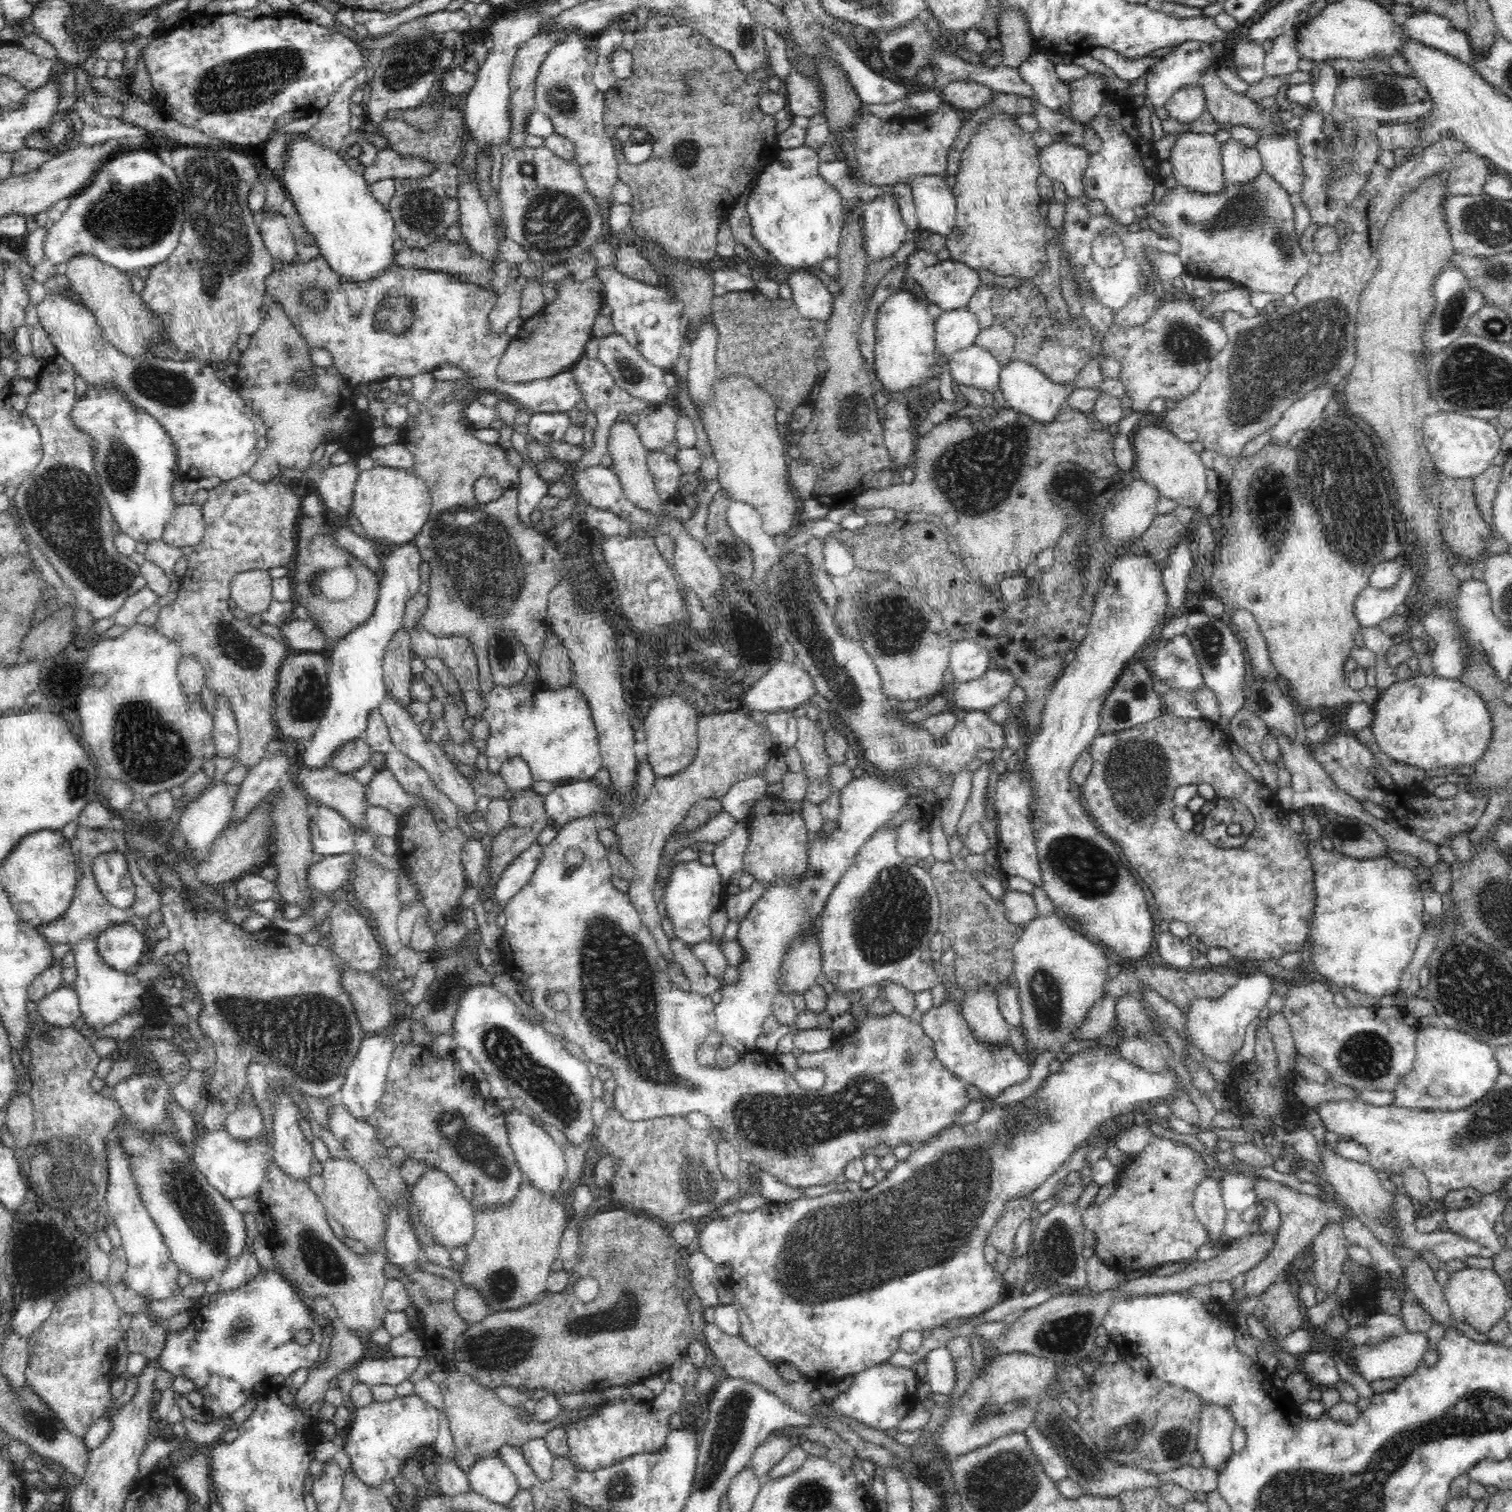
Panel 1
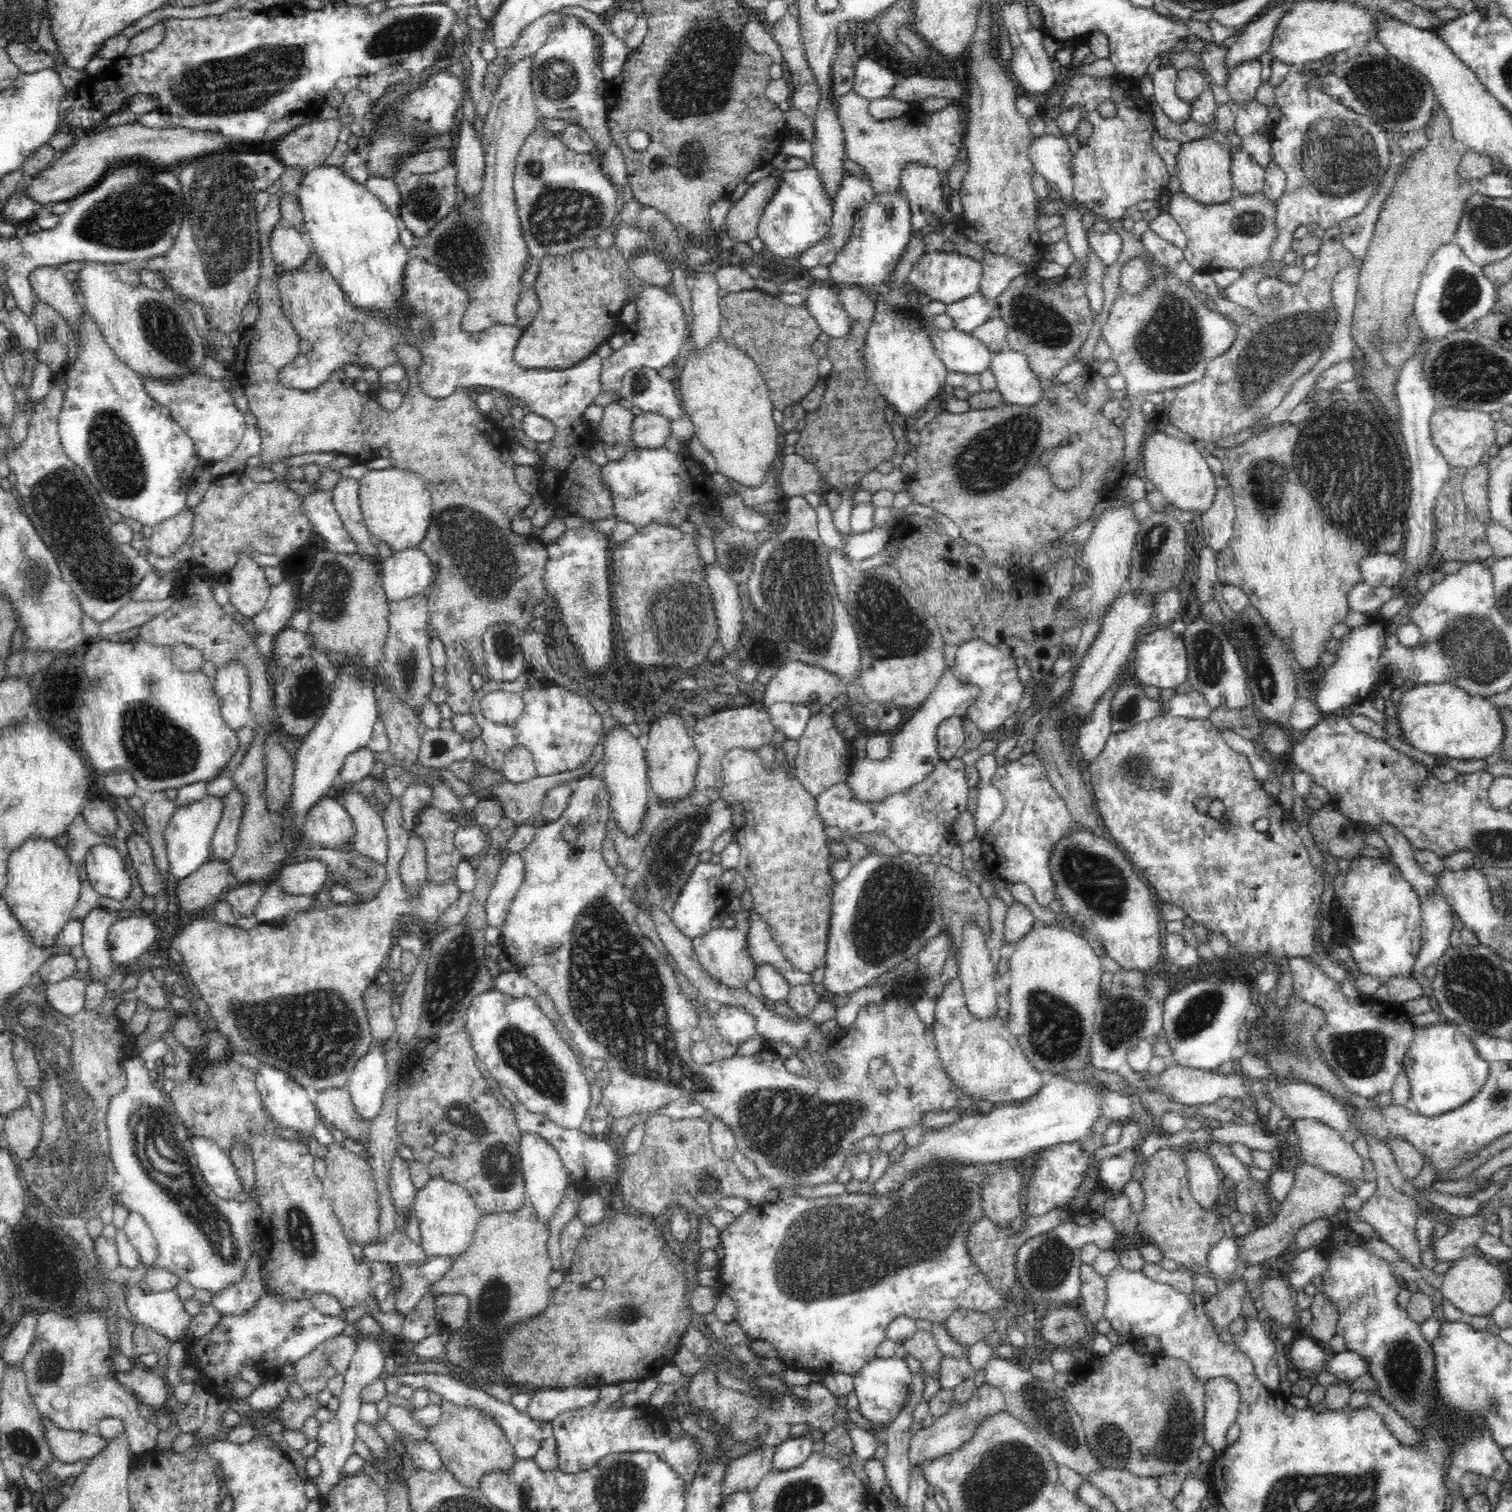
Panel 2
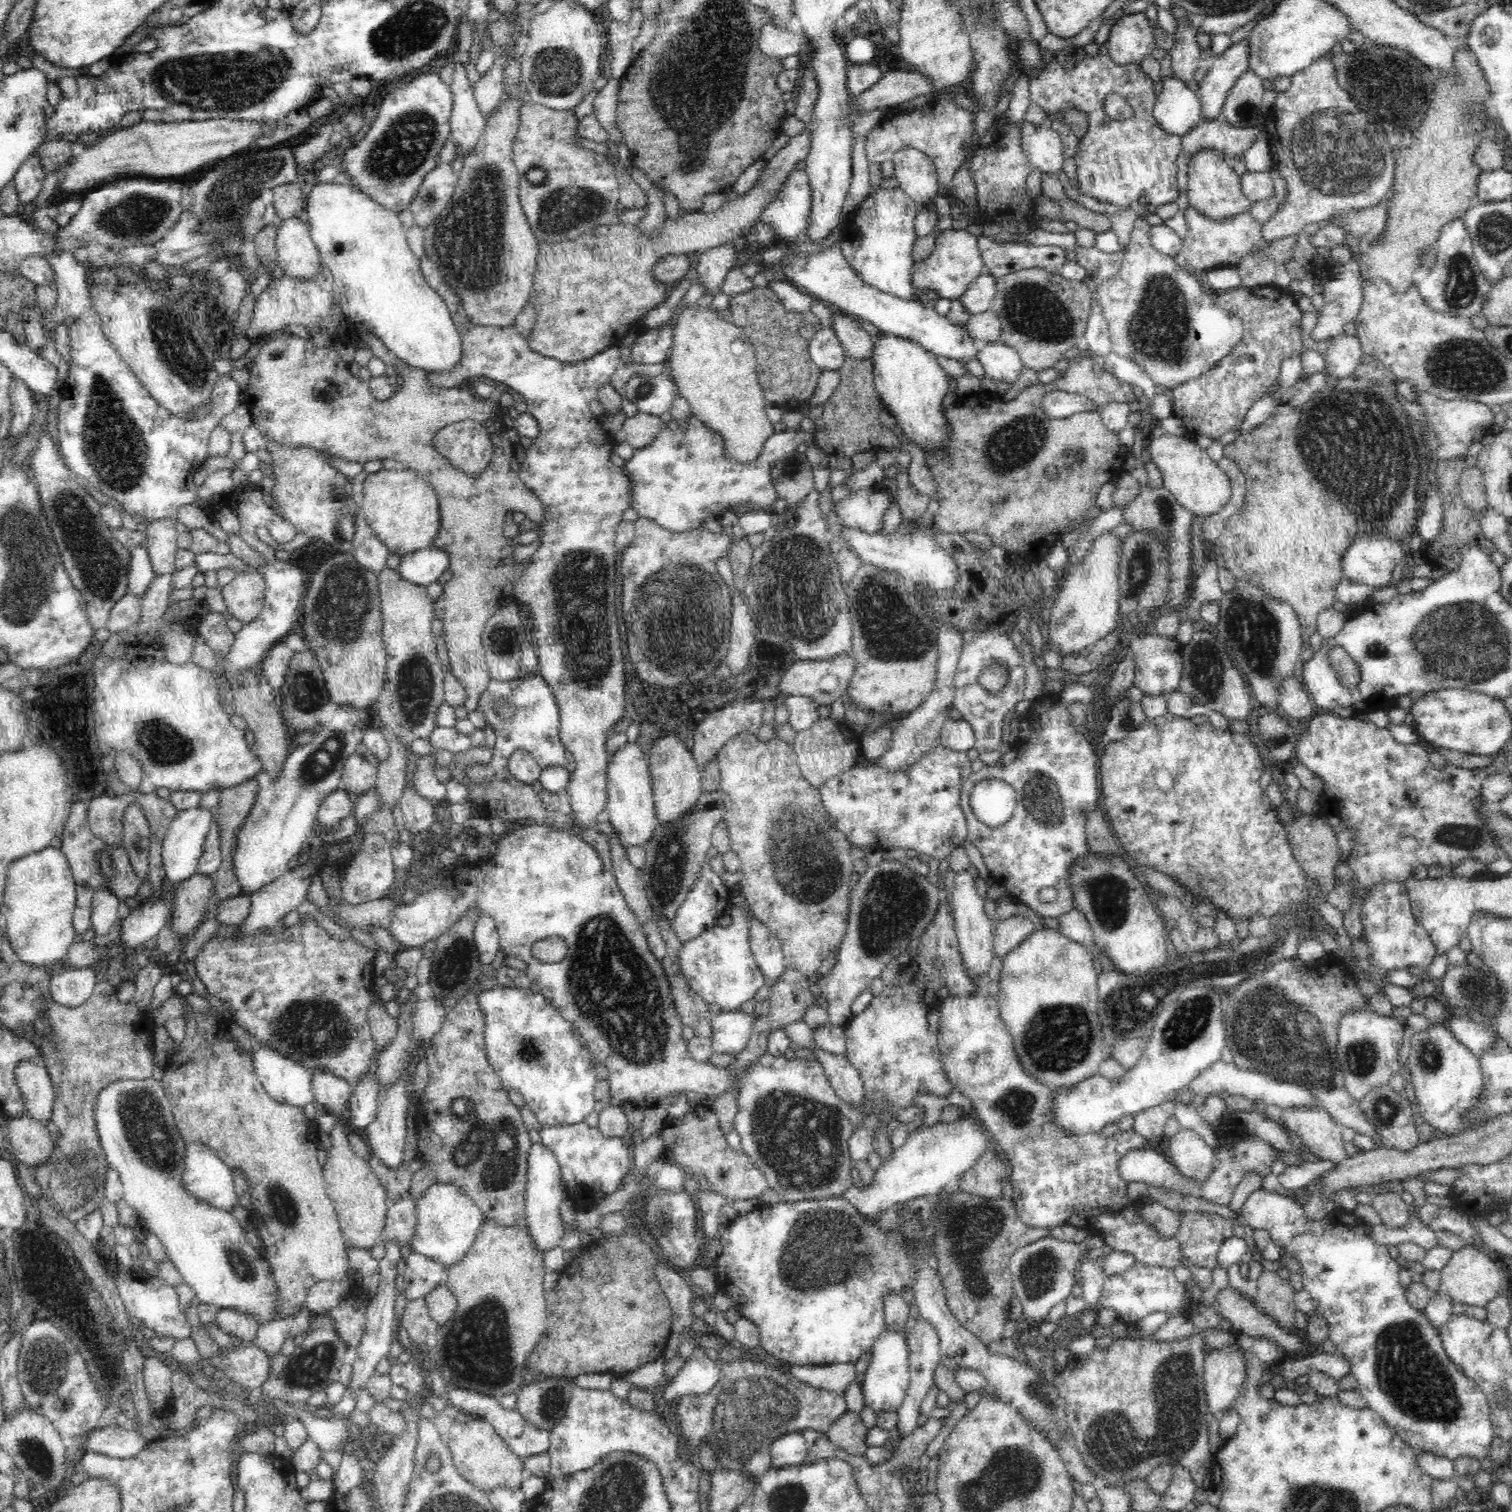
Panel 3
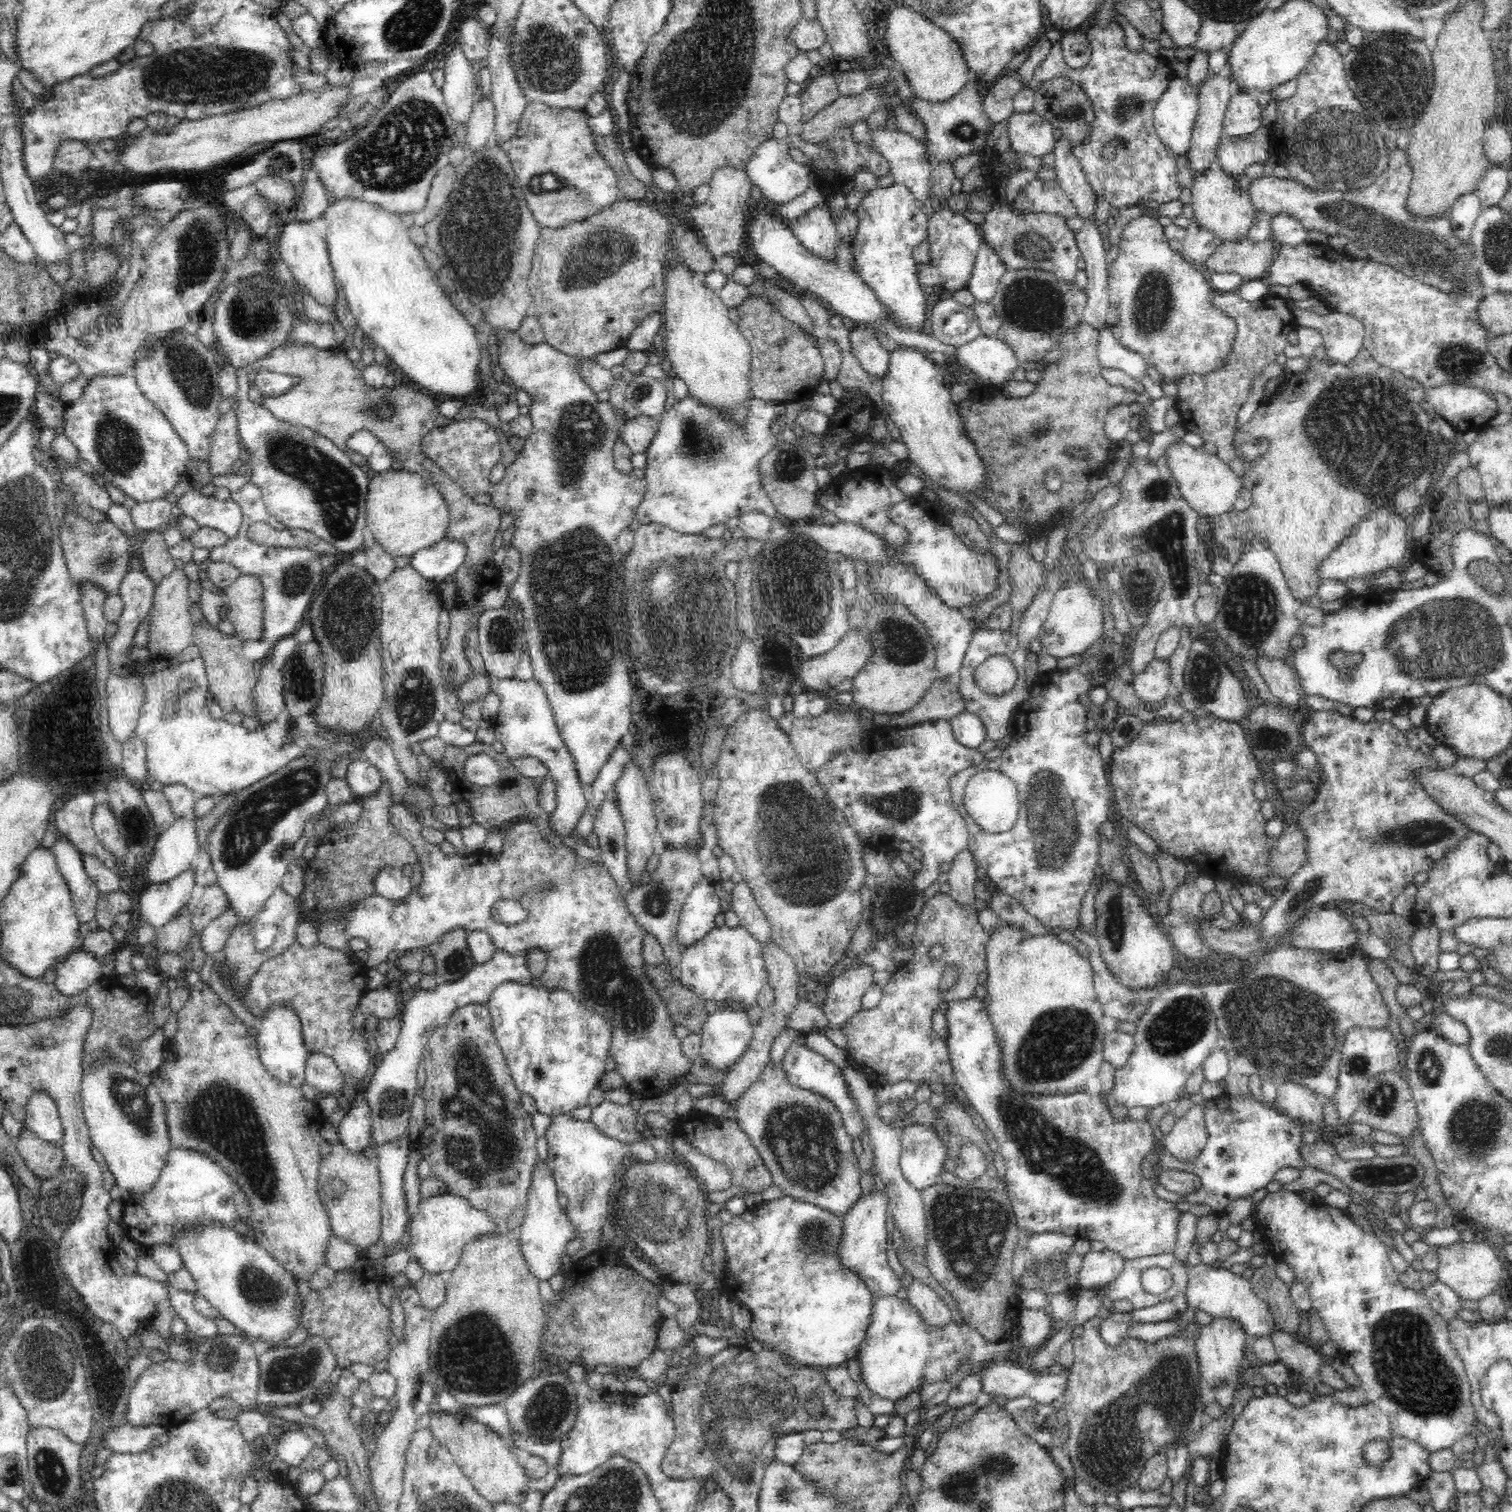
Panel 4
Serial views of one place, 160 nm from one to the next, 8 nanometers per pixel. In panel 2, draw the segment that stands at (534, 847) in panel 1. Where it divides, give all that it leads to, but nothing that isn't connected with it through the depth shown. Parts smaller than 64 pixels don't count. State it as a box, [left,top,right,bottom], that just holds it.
[486,854,524,927]

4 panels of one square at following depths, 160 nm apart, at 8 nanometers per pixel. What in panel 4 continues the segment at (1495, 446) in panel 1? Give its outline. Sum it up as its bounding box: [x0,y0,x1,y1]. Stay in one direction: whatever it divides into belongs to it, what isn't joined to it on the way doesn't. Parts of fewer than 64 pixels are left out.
[1425,384,1501,432]

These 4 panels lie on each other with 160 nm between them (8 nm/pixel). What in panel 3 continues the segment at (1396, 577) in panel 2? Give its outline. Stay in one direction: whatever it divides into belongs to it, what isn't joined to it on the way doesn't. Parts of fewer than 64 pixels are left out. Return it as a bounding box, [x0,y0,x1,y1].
[1342,532,1405,587]

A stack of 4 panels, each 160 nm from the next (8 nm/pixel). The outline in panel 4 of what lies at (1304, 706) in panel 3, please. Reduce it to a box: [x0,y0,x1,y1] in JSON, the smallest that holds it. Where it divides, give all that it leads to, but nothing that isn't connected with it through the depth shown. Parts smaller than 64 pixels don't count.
[1256,657,1303,709]

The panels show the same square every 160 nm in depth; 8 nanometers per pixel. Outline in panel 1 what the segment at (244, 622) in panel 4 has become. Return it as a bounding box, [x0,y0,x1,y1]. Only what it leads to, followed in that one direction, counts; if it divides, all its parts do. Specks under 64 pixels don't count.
[231,570,273,614]

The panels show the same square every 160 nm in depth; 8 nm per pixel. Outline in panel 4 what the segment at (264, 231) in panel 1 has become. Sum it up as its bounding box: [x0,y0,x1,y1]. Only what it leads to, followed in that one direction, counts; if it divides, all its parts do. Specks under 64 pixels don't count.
[277,219,338,307]

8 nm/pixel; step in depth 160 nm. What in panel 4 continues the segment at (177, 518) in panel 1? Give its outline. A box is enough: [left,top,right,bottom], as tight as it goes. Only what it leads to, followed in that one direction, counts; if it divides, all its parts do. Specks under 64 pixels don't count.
[140,531,176,586]

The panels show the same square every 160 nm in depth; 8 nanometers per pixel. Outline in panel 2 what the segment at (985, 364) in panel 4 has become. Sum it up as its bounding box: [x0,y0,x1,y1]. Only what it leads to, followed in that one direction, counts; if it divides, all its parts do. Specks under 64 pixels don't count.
[990,349,1044,406]

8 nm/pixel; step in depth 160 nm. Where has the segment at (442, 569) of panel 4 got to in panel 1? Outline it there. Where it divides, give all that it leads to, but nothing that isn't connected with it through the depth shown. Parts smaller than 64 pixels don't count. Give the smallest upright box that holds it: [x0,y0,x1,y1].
[302,543,421,770]

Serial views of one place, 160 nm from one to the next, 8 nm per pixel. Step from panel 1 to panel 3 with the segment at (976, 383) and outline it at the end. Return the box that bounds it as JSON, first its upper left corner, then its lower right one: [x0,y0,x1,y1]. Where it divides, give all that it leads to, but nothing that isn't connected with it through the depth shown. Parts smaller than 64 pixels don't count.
[781,240,981,361]

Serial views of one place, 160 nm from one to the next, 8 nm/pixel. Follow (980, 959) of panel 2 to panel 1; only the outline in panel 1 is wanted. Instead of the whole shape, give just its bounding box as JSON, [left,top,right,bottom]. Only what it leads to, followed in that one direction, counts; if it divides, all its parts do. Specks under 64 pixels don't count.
[961,985,1010,1044]

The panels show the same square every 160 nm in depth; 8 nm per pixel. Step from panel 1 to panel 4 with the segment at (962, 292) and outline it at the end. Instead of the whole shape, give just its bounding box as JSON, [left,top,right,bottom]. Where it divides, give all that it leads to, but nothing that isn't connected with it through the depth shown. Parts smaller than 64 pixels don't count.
[916,208,982,293]

